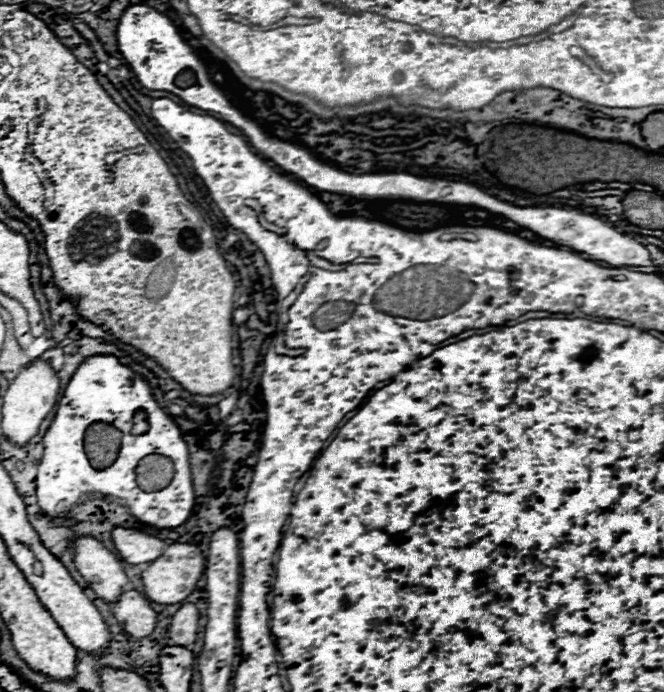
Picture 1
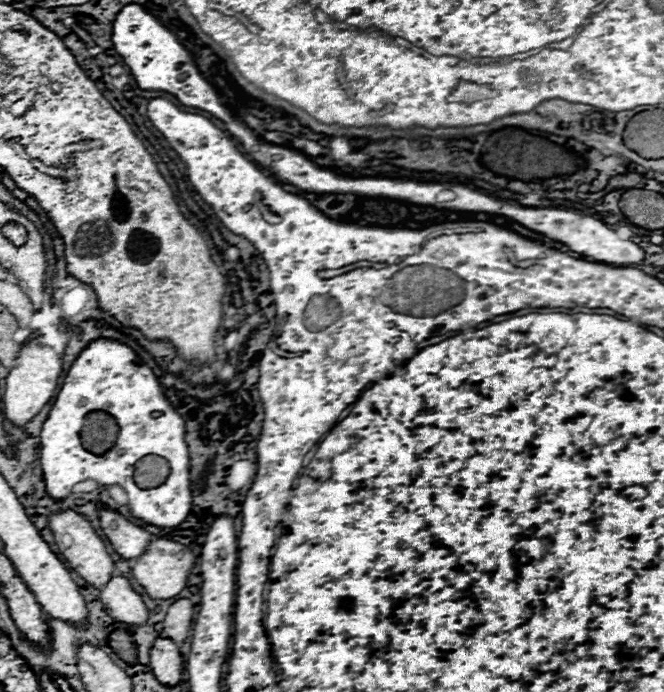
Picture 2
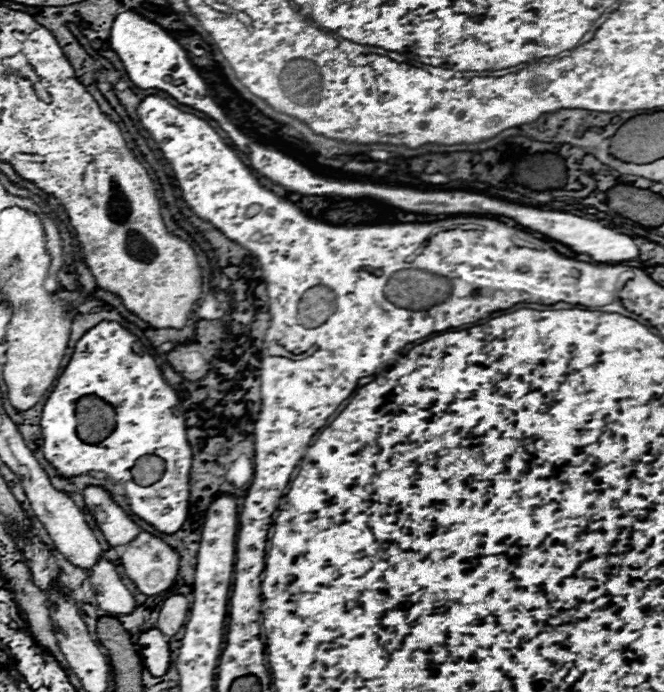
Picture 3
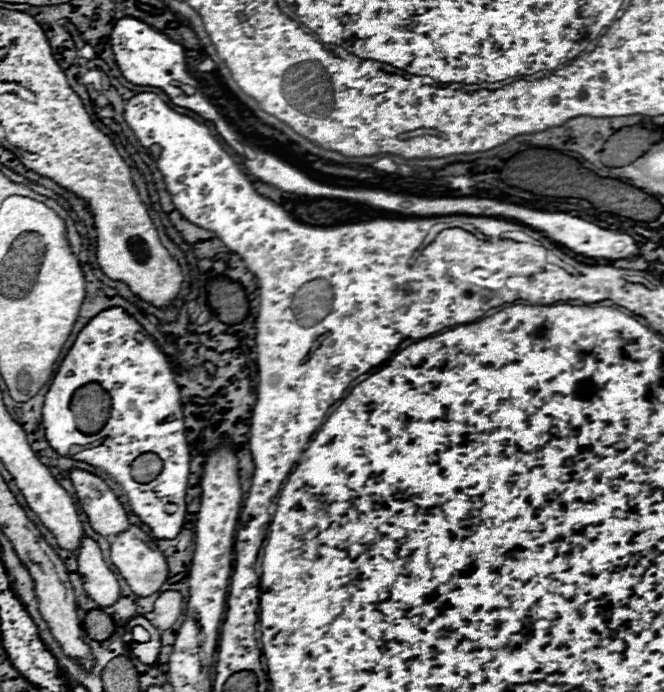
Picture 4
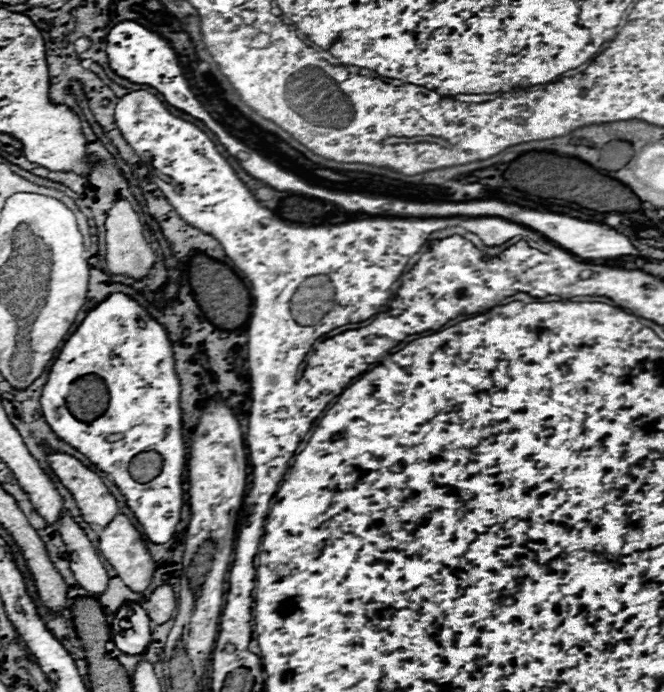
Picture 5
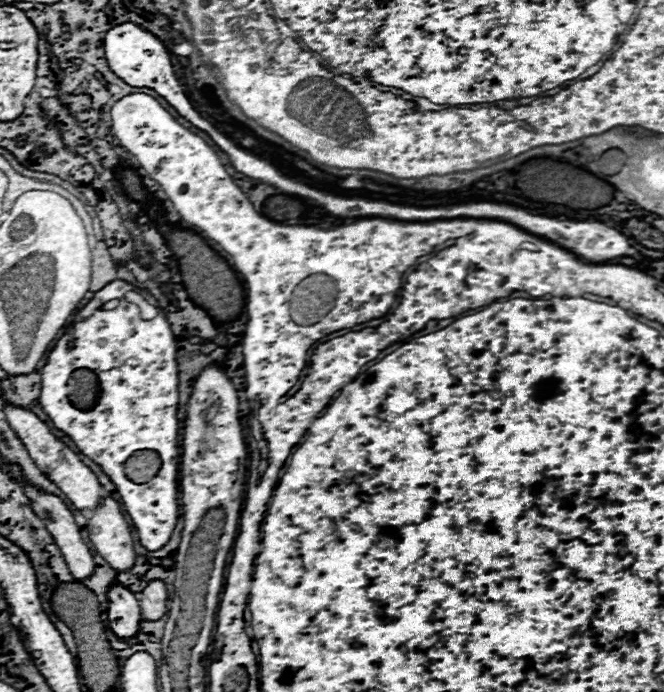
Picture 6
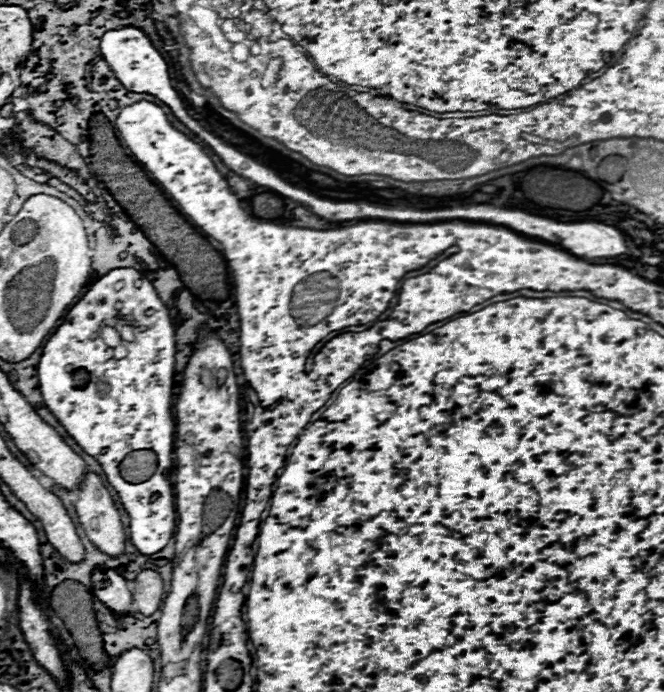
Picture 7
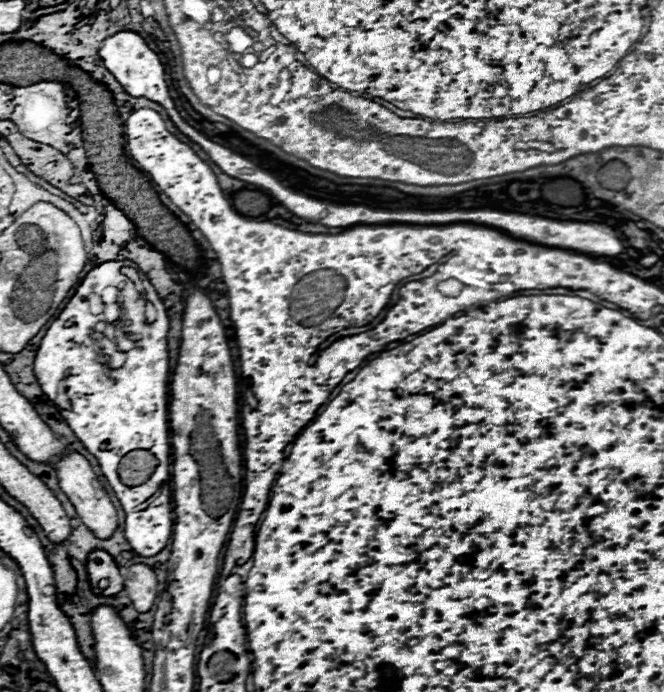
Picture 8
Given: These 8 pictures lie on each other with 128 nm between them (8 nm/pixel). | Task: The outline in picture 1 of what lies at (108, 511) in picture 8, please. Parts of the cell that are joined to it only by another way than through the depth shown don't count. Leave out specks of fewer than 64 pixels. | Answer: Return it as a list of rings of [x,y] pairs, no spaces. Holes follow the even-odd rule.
[[[170,544],[164,554],[150,564],[150,568],[142,574],[144,592],[156,604],[180,604],[184,602],[194,590],[196,582],[204,574],[204,554],[198,546],[192,544]]]

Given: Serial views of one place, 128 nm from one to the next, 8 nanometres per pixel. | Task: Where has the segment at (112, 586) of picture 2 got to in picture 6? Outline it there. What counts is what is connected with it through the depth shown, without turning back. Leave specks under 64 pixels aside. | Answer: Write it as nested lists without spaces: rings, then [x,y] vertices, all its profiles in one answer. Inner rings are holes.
[[[32,486],[26,488],[26,496],[32,500],[36,516],[42,518],[46,530],[54,538],[54,544],[60,548],[72,576],[76,580],[90,578],[94,572],[94,556],[84,544],[68,506],[58,496],[44,494],[42,490],[36,490]]]

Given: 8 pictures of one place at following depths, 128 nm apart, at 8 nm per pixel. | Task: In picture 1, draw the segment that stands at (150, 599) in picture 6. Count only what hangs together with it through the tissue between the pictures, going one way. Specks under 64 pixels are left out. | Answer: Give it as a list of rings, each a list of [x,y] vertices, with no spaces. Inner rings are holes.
[[[182,604],[182,608],[172,616],[170,638],[176,646],[190,646],[198,640],[200,612],[196,604]]]

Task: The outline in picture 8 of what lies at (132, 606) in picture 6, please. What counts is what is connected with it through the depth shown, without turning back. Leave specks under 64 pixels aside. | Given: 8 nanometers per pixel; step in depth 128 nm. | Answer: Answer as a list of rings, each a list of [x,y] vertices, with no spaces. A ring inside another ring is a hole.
[[[104,550],[90,552],[90,556],[86,560],[86,566],[88,566],[90,586],[96,586],[102,578],[110,580],[110,588],[102,590],[100,592],[102,596],[116,596],[116,594],[120,594],[124,590],[124,578],[122,578],[118,566],[110,558],[110,554],[106,554]]]

